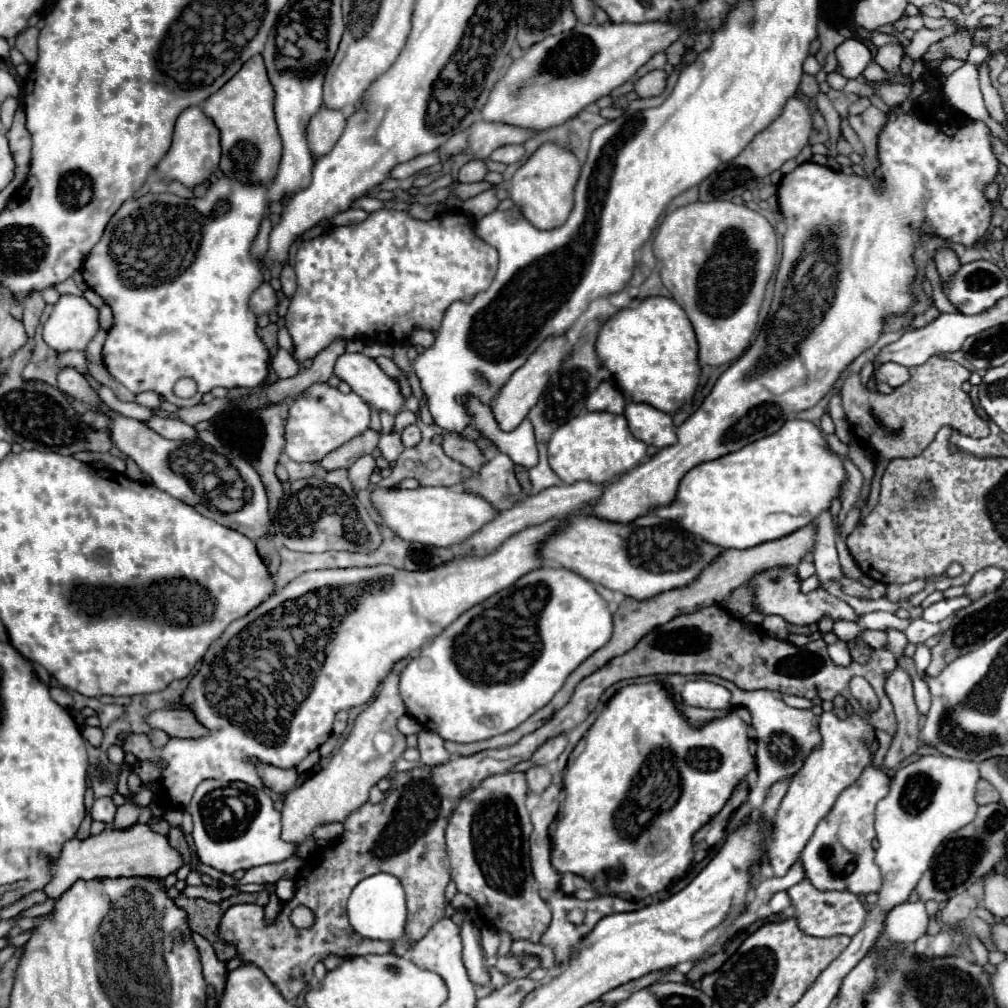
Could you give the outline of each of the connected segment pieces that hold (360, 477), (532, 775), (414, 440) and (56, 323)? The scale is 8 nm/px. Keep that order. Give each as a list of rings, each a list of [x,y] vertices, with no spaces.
[[[361,456],[351,468],[349,468],[349,476],[351,476],[351,484],[353,488],[365,488],[369,484],[369,476],[375,470],[375,458],[373,456]]]
[[[537,766],[537,768],[529,768],[527,770],[527,784],[531,792],[541,794],[549,784],[551,784],[551,772],[547,770],[547,766]]]
[[[413,424],[413,426],[407,426],[403,432],[401,432],[401,440],[403,440],[403,446],[405,448],[413,448],[421,442],[421,430]]]
[[[63,294],[43,328],[43,338],[57,352],[85,350],[97,330],[99,310],[83,296]]]

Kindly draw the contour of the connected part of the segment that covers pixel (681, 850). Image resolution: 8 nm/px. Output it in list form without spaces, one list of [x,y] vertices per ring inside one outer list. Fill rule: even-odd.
[[[647,682],[647,684],[629,684],[623,686],[601,710],[599,718],[593,722],[585,736],[585,750],[579,754],[579,758],[565,770],[565,802],[563,802],[563,814],[557,822],[557,830],[553,836],[553,852],[551,852],[551,864],[557,872],[573,872],[587,880],[595,880],[597,876],[607,876],[607,888],[613,894],[629,894],[635,900],[647,898],[655,892],[661,892],[667,888],[667,884],[675,878],[681,878],[693,860],[693,834],[705,826],[729,800],[735,786],[755,768],[755,758],[749,752],[749,736],[747,736],[747,724],[735,714],[729,712],[723,718],[715,718],[707,722],[701,728],[695,728],[687,722],[687,718],[679,712],[675,700],[671,698],[669,690],[659,682]]]

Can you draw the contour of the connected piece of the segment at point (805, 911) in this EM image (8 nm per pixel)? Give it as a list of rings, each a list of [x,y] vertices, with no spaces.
[[[807,878],[801,880],[799,884],[791,886],[787,890],[789,898],[791,898],[791,916],[797,920],[797,926],[801,932],[809,934],[809,936],[819,936],[819,938],[829,938],[835,934],[845,934],[845,936],[853,936],[855,932],[859,932],[859,928],[863,928],[863,920],[867,916],[865,906],[861,904],[861,900],[843,890],[817,890]]]

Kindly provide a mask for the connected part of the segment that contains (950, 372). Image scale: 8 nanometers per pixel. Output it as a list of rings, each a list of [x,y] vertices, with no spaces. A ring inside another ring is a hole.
[[[931,356],[925,364],[909,368],[909,374],[909,382],[895,388],[891,394],[869,392],[861,386],[857,374],[851,374],[841,388],[843,410],[851,424],[851,432],[863,436],[863,446],[873,450],[877,460],[919,456],[935,440],[941,426],[951,426],[973,438],[989,436],[987,422],[979,418],[969,394],[961,390],[963,382],[971,376],[965,366],[943,356]]]

